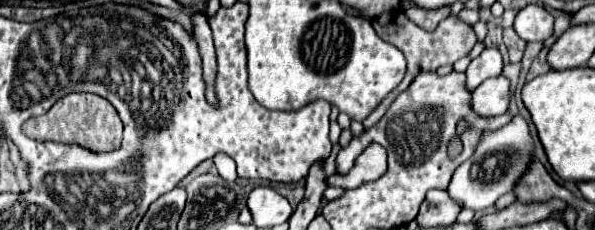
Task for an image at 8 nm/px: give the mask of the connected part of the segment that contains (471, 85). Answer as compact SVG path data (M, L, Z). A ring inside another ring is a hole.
M485 48L467 68L467 90L475 90L483 80L499 76L503 70L503 58L497 48Z

